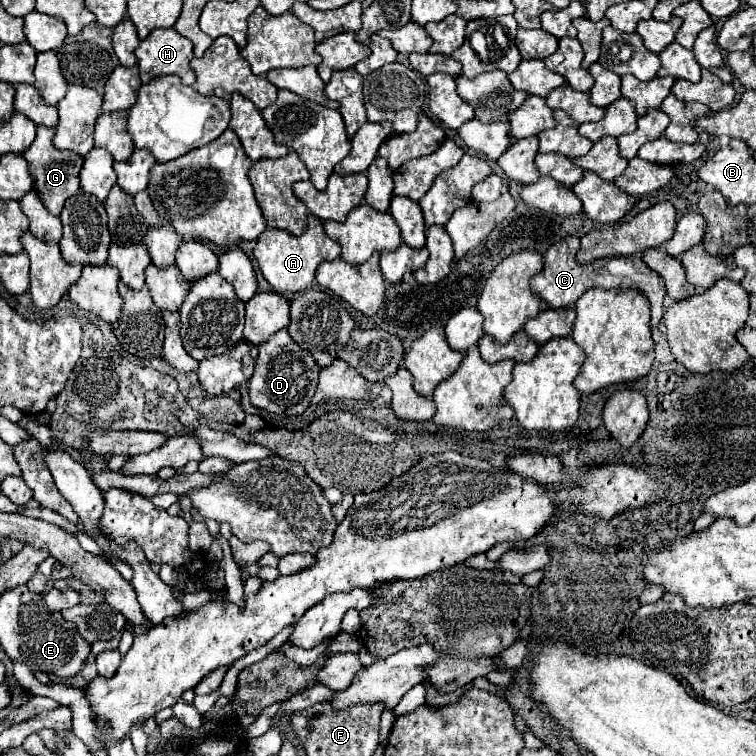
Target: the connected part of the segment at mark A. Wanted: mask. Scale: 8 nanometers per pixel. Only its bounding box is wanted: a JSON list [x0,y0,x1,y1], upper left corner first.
[253,215,341,293]

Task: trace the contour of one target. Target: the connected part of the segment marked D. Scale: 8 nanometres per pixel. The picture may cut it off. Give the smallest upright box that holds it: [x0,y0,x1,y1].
[249,329,321,415]

